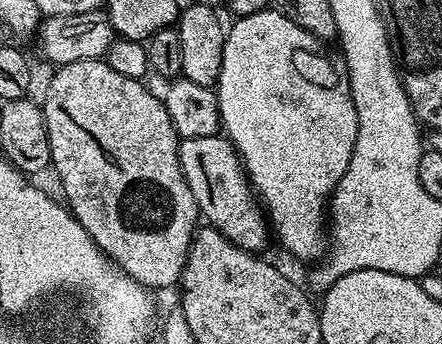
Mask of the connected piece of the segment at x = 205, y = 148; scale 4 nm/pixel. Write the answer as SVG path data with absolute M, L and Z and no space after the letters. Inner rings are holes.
M224 135L207 139L184 139L179 144L179 163L195 195L200 216L205 217L210 226L218 229L231 243L240 249L261 251L271 241L271 226L264 208L259 204L253 186L249 184L249 174L241 164L241 156L233 142Z

